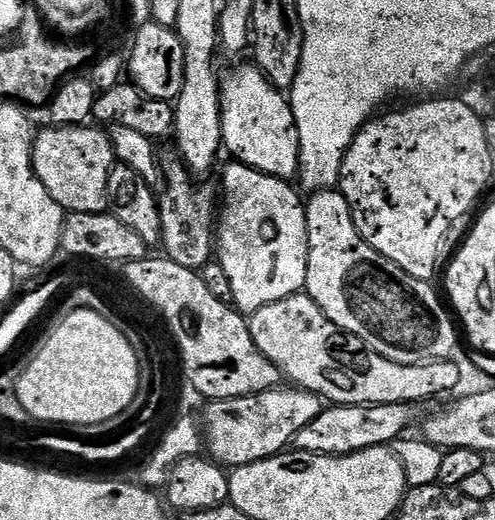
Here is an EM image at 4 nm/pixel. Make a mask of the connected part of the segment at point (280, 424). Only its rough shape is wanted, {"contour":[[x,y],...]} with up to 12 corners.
{"contour":[[307,389],[210,401],[205,452],[223,467],[278,456],[322,413]]}

